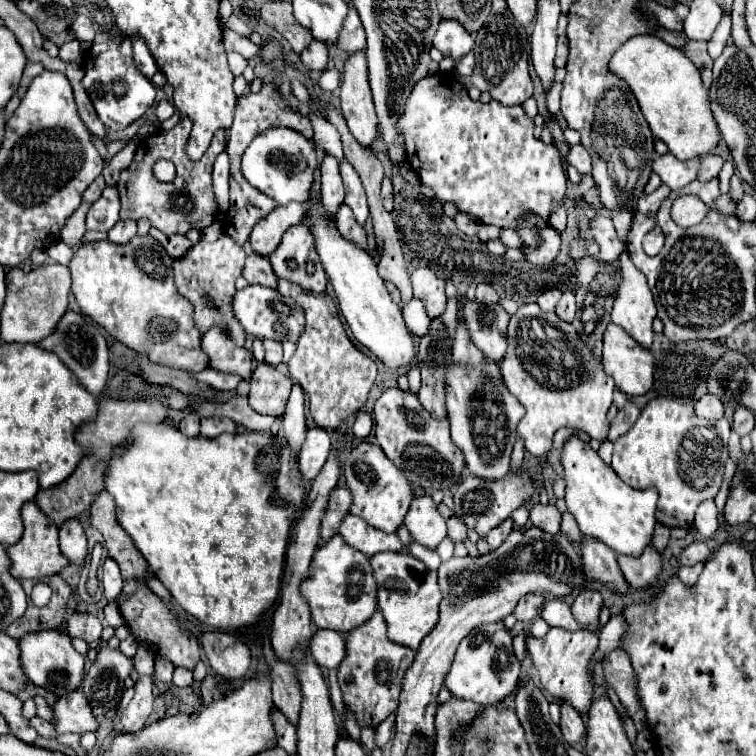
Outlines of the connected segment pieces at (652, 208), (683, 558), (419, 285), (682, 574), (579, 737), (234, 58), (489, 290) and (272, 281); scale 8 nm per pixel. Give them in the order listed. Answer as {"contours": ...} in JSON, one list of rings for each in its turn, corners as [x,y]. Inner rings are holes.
{"contours":[[[[661,185],[657,191],[653,191],[651,195],[643,195],[643,197],[637,201],[637,211],[643,213],[643,215],[655,217],[655,215],[657,215],[657,209],[659,209],[661,203],[665,201],[665,197],[669,197],[669,189],[667,189],[665,185]]],[[[695,541],[681,551],[679,565],[695,565],[699,561],[705,561],[707,555],[709,555],[709,547],[703,541]]],[[[417,267],[411,271],[411,285],[413,295],[421,297],[425,311],[429,311],[429,317],[439,317],[445,309],[445,281],[437,277],[435,271],[429,267]]],[[[701,563],[701,565],[695,565],[695,567],[685,567],[685,571],[679,571],[679,579],[681,579],[685,585],[695,585],[701,569],[703,569],[703,563]]],[[[561,701],[561,723],[559,723],[563,737],[567,743],[581,743],[585,739],[585,723],[571,703]]],[[[230,52],[227,55],[229,67],[235,77],[243,74],[244,69],[248,66],[248,61],[240,54]]],[[[479,283],[477,285],[477,301],[479,303],[497,303],[499,295],[489,283]]],[[[261,255],[247,257],[245,267],[243,267],[243,277],[249,283],[259,283],[259,285],[265,285],[265,287],[271,287],[271,289],[279,287],[279,279],[271,269],[269,259],[261,257]]]]}

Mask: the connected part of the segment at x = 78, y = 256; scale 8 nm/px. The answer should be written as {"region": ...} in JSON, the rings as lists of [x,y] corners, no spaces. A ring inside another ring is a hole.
{"region":[[[137,235],[137,239],[133,239],[127,245],[115,245],[111,241],[83,243],[67,265],[73,279],[71,291],[81,311],[95,323],[99,323],[111,337],[115,337],[123,345],[131,347],[137,353],[149,353],[149,359],[153,363],[169,369],[203,371],[207,367],[207,355],[201,351],[201,333],[195,329],[191,317],[193,307],[175,289],[171,261],[173,259],[165,253],[165,249],[149,235],[145,237]]]}

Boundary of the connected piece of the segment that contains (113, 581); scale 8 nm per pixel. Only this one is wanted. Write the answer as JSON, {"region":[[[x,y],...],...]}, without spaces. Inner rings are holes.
{"region":[[[107,559],[103,563],[103,591],[105,591],[105,597],[109,601],[113,601],[121,593],[121,587],[123,587],[123,579],[121,579],[121,573],[119,573],[119,565],[117,565],[117,561]]]}

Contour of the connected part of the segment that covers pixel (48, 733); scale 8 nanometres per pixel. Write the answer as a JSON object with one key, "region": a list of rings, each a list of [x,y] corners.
{"region":[[[39,715],[31,717],[31,725],[35,727],[35,731],[37,731],[41,737],[55,737],[55,735],[57,735],[57,733],[55,733],[55,729],[51,727],[51,723],[49,723],[47,719],[39,717]]]}

